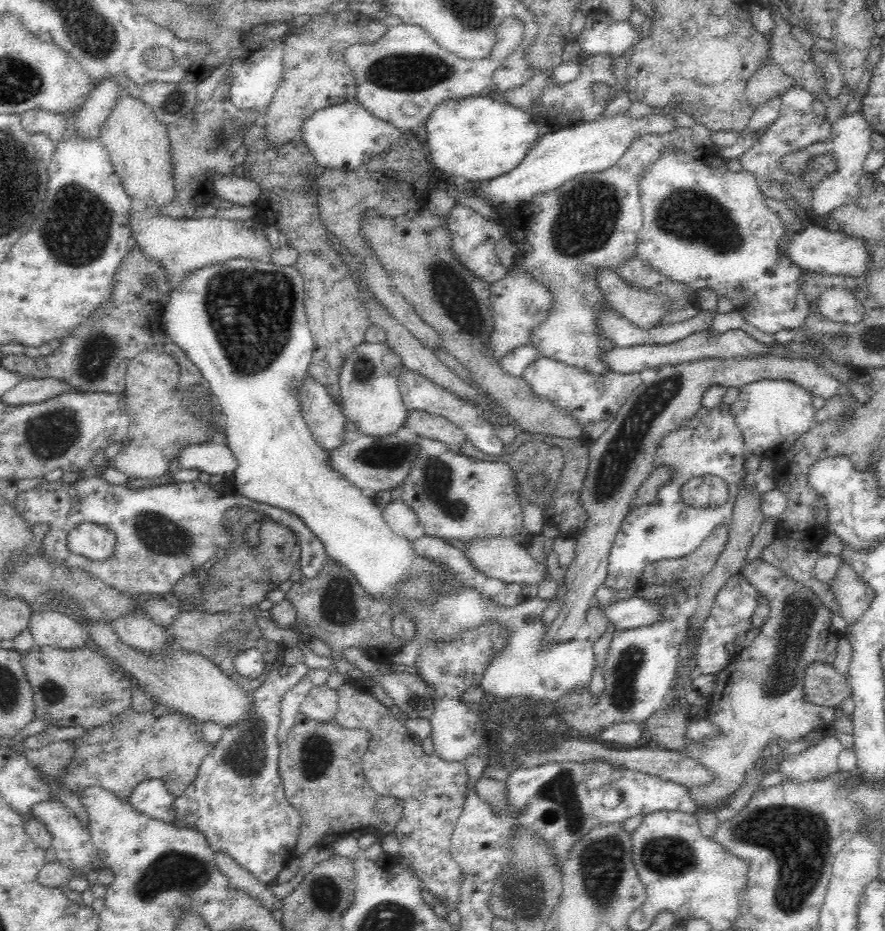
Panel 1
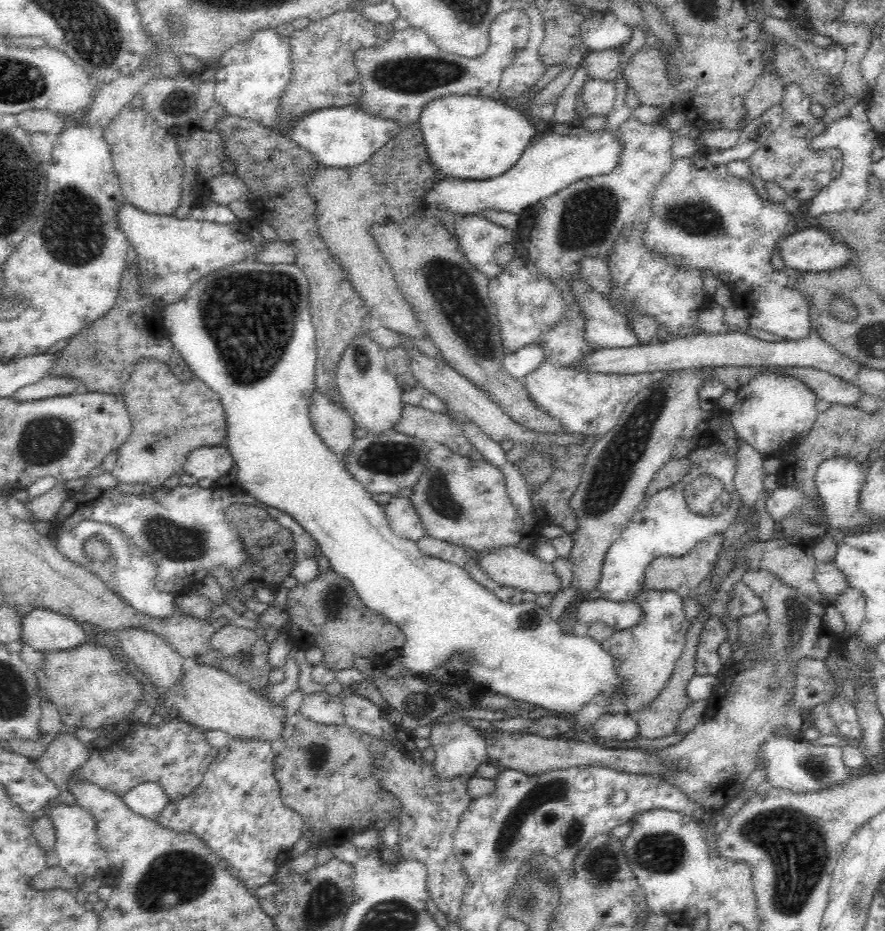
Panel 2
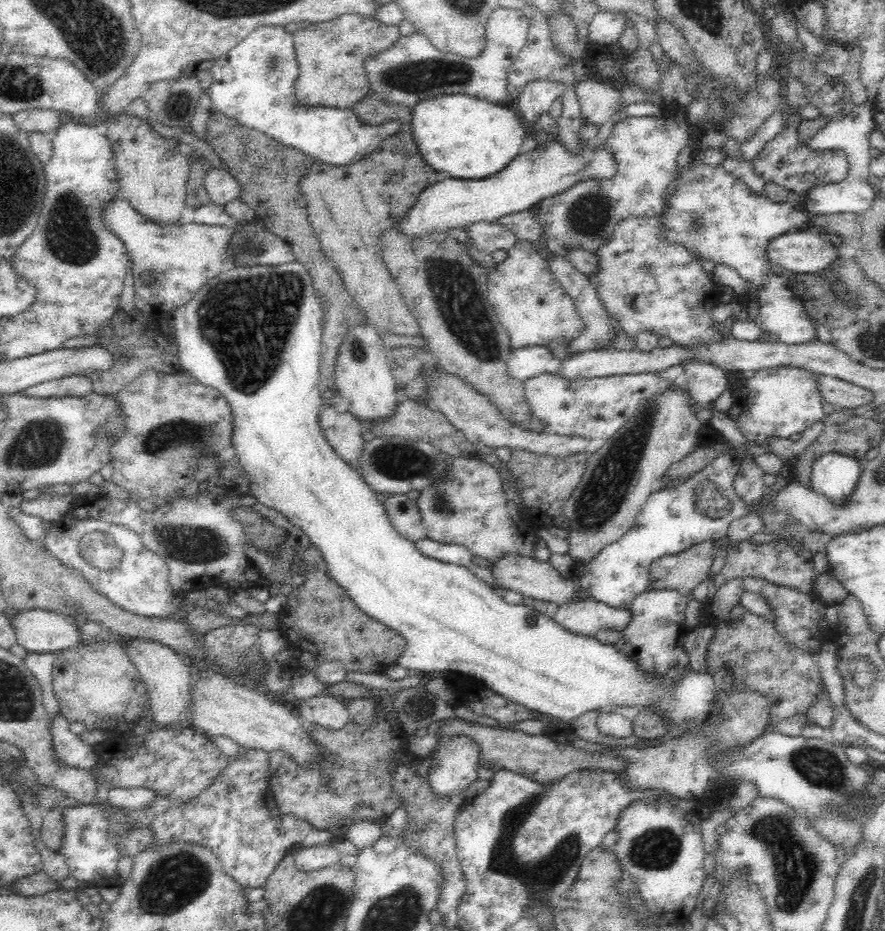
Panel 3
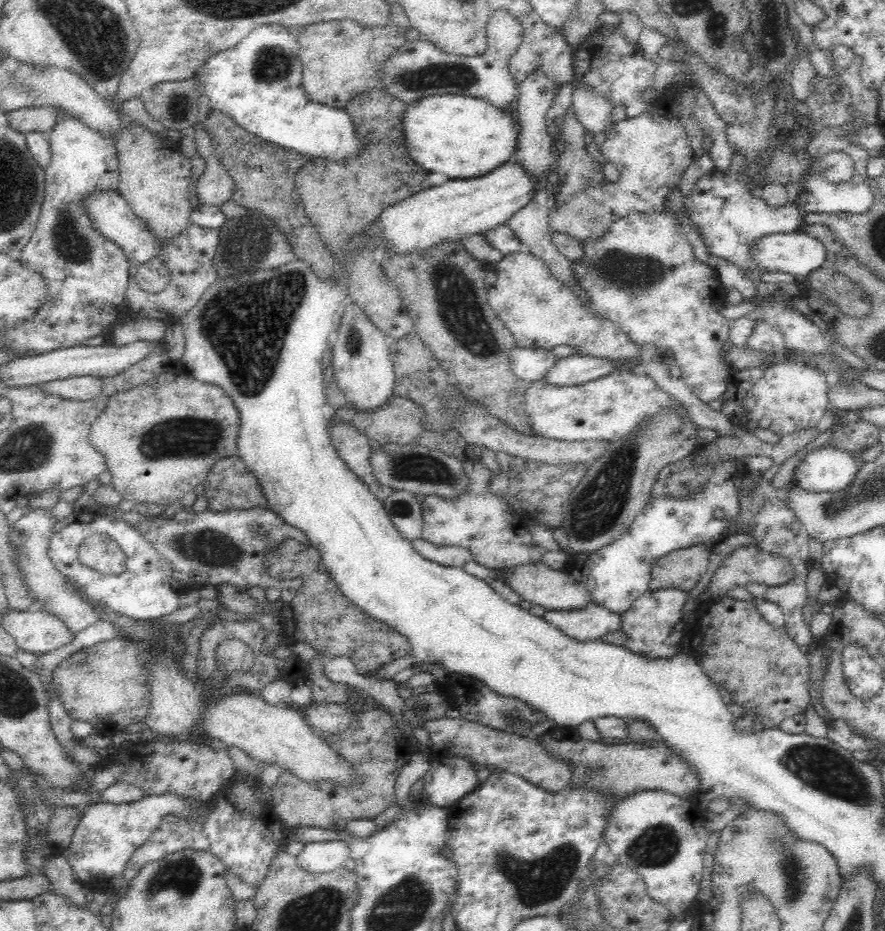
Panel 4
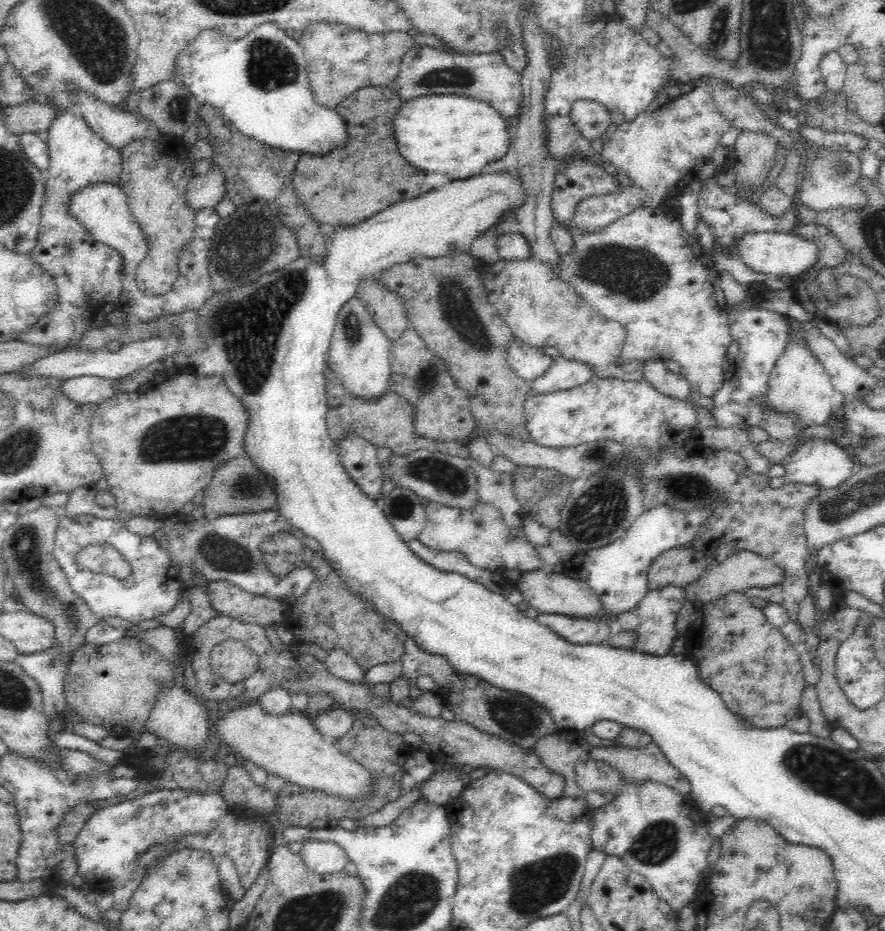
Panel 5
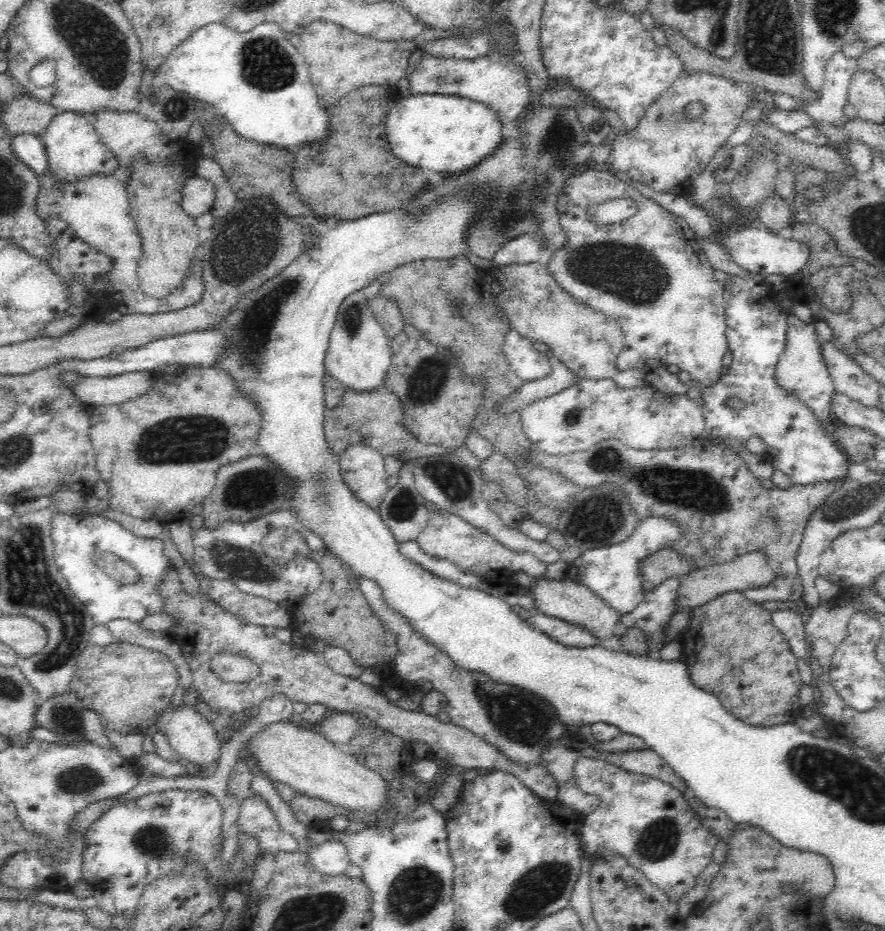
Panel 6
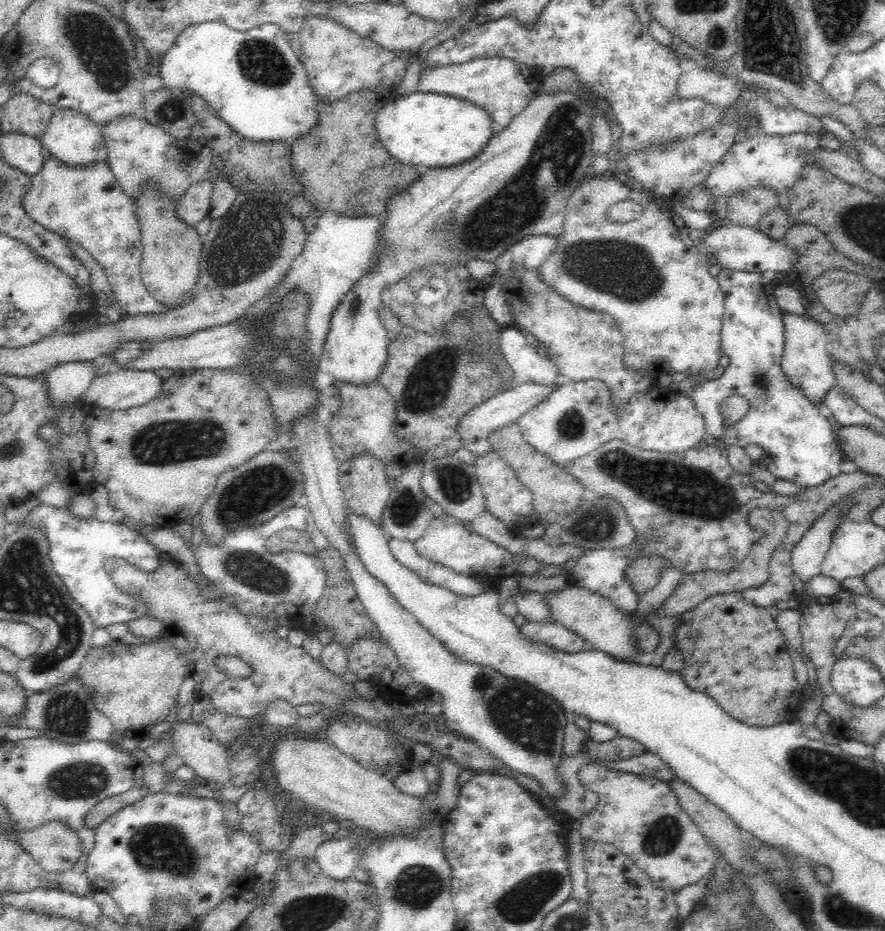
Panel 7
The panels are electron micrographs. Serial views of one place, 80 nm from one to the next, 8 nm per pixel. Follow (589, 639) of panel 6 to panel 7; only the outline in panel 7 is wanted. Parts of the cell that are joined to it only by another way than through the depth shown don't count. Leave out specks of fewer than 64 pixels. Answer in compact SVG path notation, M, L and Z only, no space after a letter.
M528 620L518 623L518 631L536 643L542 643L562 652L578 652L587 647L582 637L552 620L549 623L538 623Z

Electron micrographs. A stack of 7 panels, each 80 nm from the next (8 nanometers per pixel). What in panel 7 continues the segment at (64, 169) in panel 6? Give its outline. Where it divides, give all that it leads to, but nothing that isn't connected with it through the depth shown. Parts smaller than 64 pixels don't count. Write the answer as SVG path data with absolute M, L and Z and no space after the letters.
M72 108L53 111L46 133L40 138L54 158L70 166L86 166L98 160L107 160L102 130L83 112Z

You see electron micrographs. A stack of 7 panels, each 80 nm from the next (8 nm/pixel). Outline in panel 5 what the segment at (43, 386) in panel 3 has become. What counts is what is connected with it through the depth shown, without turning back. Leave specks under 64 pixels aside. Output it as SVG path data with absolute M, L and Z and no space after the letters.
M77 376L76 378L68 378L68 380L65 380L60 387L65 392L65 395L74 402L78 402L80 404L98 405L108 400L112 400L112 398L116 398L118 393L124 393L124 392L119 392L119 390L117 390L118 383L119 382L117 382L117 379L100 378L99 376Z

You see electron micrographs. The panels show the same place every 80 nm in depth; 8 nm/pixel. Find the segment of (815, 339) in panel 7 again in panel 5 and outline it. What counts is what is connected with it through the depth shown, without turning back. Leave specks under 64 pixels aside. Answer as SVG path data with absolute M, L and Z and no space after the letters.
M788 319L788 344L778 357L769 376L769 391L763 396L763 402L770 408L789 411L798 417L799 424L812 426L832 423L836 416L835 400L838 398L825 366L809 349L801 336L805 333L802 322Z

